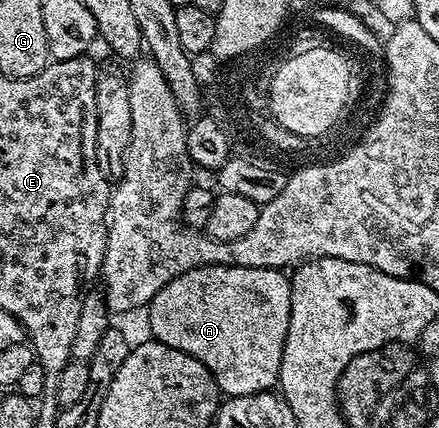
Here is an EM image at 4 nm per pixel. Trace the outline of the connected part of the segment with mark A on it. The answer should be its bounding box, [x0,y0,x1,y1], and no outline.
[147,264,292,397]

